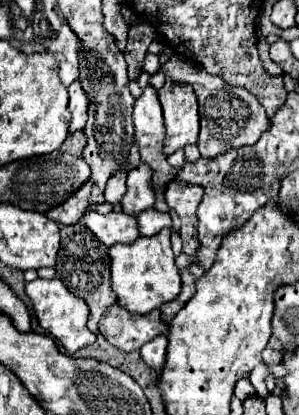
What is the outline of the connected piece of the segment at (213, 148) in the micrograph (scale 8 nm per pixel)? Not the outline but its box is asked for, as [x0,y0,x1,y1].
[150,56,270,156]

